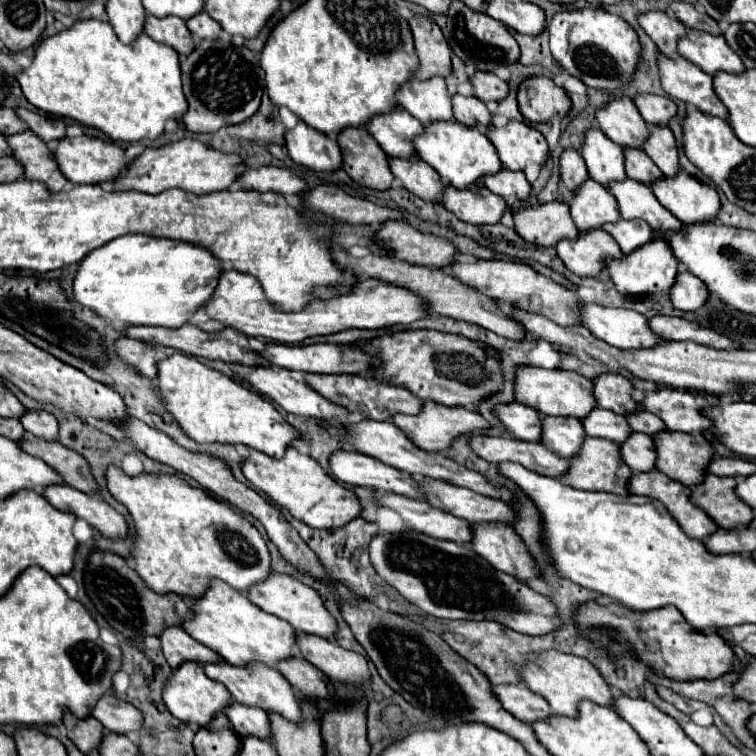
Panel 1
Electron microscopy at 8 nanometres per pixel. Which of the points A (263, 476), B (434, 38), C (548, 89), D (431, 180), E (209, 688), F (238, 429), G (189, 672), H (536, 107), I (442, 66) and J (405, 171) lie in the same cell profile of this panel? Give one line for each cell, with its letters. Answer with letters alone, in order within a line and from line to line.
A
B I
C H
D J
E G
F

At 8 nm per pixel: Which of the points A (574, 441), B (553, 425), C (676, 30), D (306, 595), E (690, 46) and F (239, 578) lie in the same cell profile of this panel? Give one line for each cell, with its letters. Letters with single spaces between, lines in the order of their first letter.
A B
C
D
E
F

